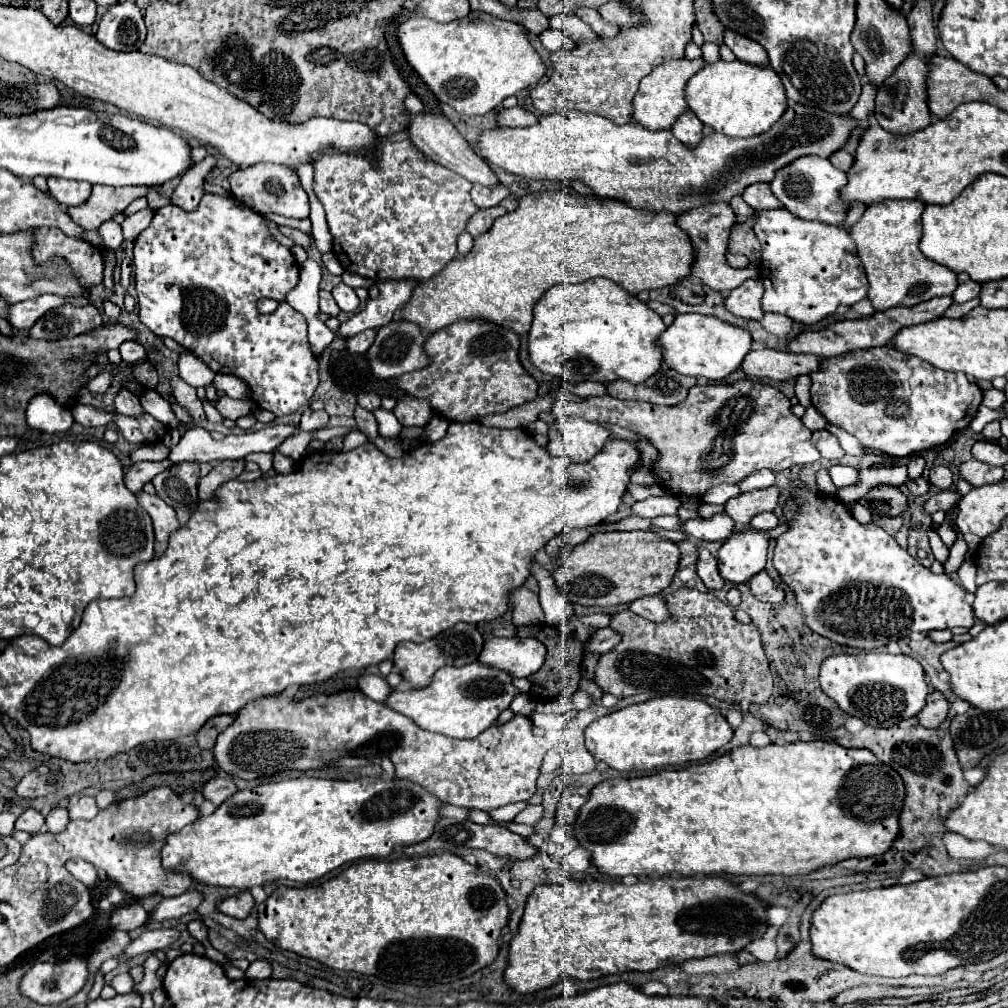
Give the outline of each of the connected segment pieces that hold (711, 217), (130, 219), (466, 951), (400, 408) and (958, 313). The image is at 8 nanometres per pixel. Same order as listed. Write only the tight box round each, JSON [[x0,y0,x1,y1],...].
[[677,204,759,292],[121,208,153,240],[257,852,509,986],[393,396,433,426],[943,298,979,318]]

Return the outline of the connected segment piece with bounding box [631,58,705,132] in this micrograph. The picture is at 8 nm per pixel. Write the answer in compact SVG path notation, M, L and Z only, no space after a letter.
M681 58L681 60L671 60L671 62L665 62L661 64L659 68L655 68L647 78L641 80L639 84L639 92L637 96L633 98L633 114L631 114L631 120L647 130L669 130L675 120L687 110L687 102L683 98L683 88L689 80L691 74L699 72L701 68L705 66L703 60L687 60L687 58Z

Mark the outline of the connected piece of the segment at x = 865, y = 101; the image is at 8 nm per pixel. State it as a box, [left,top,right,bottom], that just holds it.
[849,78,875,122]

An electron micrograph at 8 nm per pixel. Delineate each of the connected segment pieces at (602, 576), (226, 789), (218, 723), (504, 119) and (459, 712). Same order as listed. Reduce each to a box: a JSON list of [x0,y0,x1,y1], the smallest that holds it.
[[553,530,679,606],[203,776,237,806],[197,714,233,750],[497,106,537,128],[387,662,517,738]]

